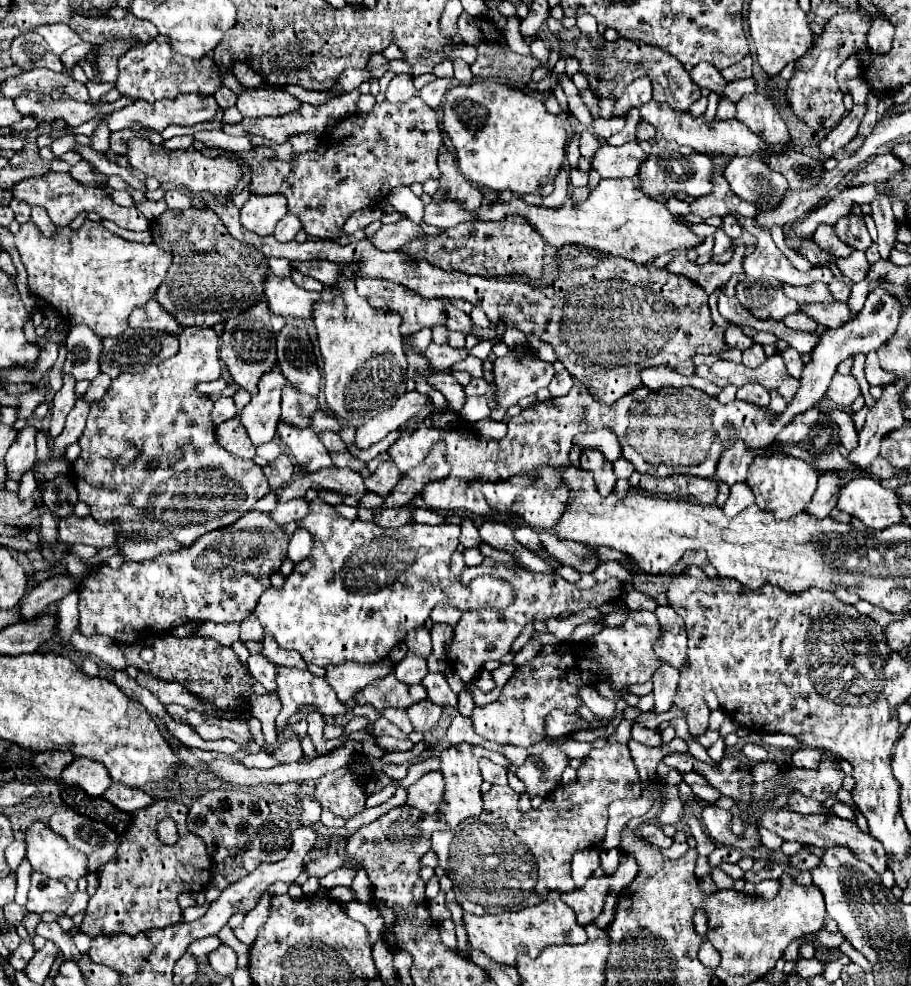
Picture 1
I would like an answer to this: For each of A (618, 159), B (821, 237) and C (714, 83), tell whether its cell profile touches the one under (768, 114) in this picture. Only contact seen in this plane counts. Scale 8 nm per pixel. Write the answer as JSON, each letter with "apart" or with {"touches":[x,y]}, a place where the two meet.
{"A":"apart","B":"apart","C":"apart"}

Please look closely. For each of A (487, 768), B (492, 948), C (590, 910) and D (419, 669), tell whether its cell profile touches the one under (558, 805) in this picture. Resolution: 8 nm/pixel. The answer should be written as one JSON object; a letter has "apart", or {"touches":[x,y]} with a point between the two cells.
{"A":{"touches":[499,784]},"B":{"touches":[513,911]},"C":{"touches":[568,891]},"D":"apart"}

